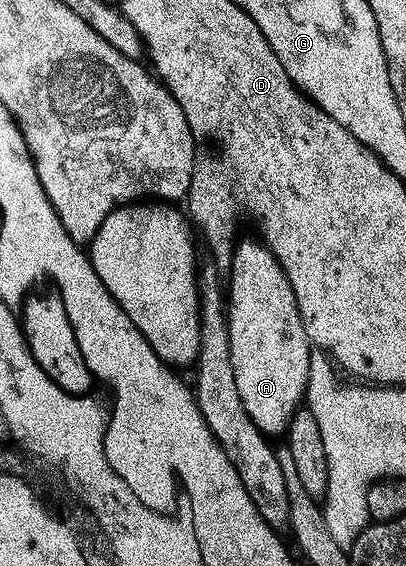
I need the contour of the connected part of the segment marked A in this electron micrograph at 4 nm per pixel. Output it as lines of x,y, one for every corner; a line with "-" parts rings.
244,250
233,253
226,311
229,358
232,362
232,374
236,378
236,390
240,390
240,402
244,402
244,410
248,410
252,422
256,422
259,430
266,433
267,437
275,438
274,436
281,437
285,433
298,409
303,407
304,397
310,387
312,349
287,275
277,262
269,263
256,262

